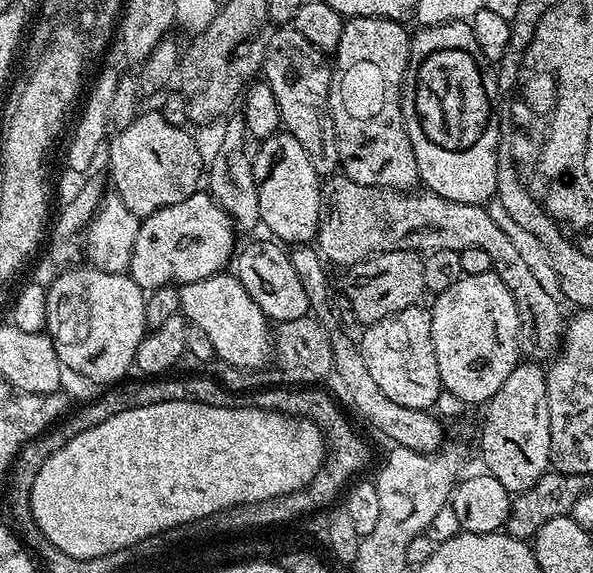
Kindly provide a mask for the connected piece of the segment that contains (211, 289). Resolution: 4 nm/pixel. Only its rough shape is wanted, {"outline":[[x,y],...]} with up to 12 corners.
{"outline":[[235,274],[183,284],[179,314],[229,368],[260,369],[270,320]]}

